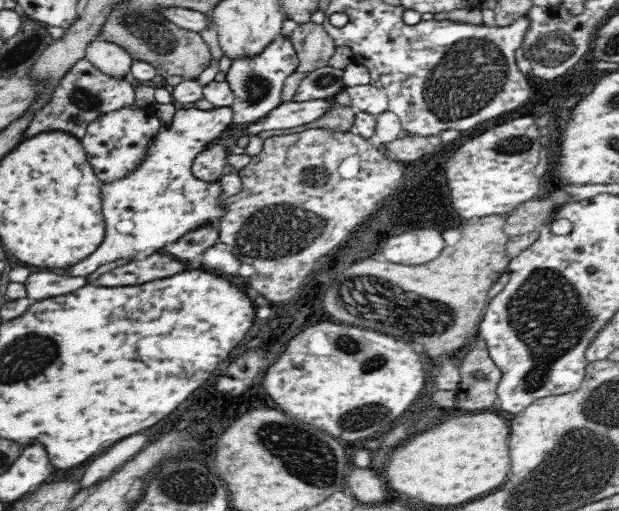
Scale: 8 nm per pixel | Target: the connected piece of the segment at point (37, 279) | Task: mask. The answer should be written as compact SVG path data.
M46 271L33 272L25 280L26 297L41 301L47 297L67 295L67 293L73 293L75 289L87 285L87 279L88 277L63 277L63 275Z

